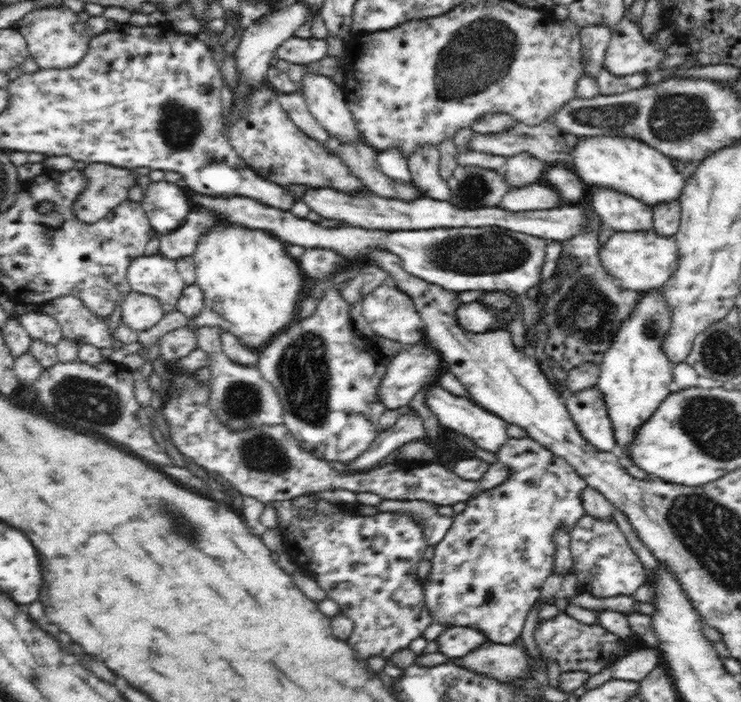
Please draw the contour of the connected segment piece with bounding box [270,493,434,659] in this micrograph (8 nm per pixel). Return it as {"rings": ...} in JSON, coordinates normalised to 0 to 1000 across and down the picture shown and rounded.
{"rings":[[[426,702],[408,704],[364,719],[375,731],[375,744],[383,755],[383,771],[401,803],[418,809],[429,835],[459,865],[460,877],[476,885],[476,899],[470,917],[490,939],[516,936],[524,939],[532,929],[551,923],[556,912],[572,906],[572,897],[583,889],[584,877],[572,858],[572,842],[564,823],[564,801],[572,795],[579,778],[570,751],[553,734],[516,731],[507,735],[486,735],[467,729],[456,718],[437,715]]]}

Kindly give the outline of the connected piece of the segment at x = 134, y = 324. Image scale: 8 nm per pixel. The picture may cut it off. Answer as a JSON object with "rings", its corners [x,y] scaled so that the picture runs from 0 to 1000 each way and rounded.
{"rings":[[[175,415],[163,430],[165,459],[184,470],[200,470],[220,450],[221,437],[205,420]]]}

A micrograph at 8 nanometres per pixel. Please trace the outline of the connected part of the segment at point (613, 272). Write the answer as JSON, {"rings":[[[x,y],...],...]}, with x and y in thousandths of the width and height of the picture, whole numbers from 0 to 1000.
{"rings":[[[881,326],[858,330],[831,329],[807,359],[807,368],[816,387],[831,400],[839,412],[873,415],[893,407],[915,382],[915,349],[912,338],[893,338]]]}

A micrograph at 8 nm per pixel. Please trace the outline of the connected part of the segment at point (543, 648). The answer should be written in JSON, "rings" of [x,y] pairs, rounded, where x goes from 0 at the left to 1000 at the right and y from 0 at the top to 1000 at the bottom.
{"rings":[[[754,873],[744,883],[726,886],[721,897],[721,913],[729,925],[730,937],[750,942],[756,957],[788,956],[802,962],[825,946],[826,932],[841,930],[841,915],[834,905],[812,890],[788,889],[762,873]]]}

